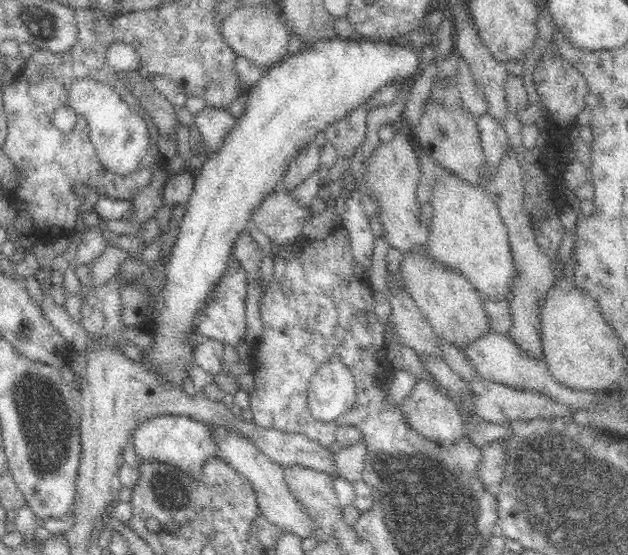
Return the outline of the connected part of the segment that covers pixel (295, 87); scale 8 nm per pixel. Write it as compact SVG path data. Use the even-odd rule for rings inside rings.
M372 38L318 40L303 52L288 57L280 65L276 65L252 85L245 110L235 121L232 129L222 140L220 147L204 164L194 177L193 190L186 207L186 214L180 225L180 231L170 253L170 263L166 269L166 285L162 297L156 301L156 320L149 325L155 333L155 346L147 355L165 369L160 380L176 380L180 382L188 375L183 375L193 355L182 346L184 337L193 335L191 321L207 300L209 291L221 278L227 259L232 254L232 245L238 233L247 229L247 223L254 209L261 201L272 193L288 171L290 163L306 145L313 143L316 135L325 132L332 123L348 117L354 109L369 102L384 87L413 83L421 75L425 66L422 59L422 47L406 44L400 40L387 41Z

